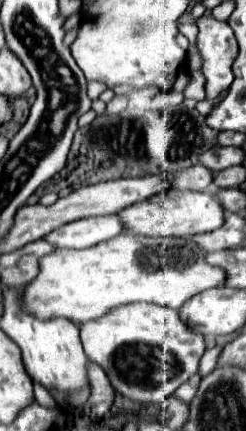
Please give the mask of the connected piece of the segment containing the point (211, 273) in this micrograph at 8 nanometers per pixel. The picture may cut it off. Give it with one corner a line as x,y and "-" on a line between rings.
124,233
108,243
98,243
96,247
88,249
56,249
52,255
44,255
40,259
40,275
34,279
26,291
32,303
32,311
40,315
40,319
48,317
64,317
74,323
86,323
92,319
100,319
116,307
130,305
130,303
156,303
172,309
180,309
188,299
194,295
222,287
228,279
228,273
222,267
210,265
206,261
206,251
200,249
194,241
176,239
176,237
144,237
144,235
130,235

